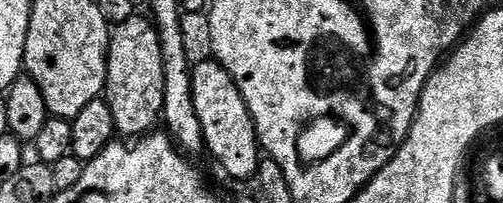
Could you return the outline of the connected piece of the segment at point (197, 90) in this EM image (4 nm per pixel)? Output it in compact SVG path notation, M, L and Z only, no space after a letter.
M208 58L194 65L191 74L191 93L193 102L197 106L197 118L201 118L201 130L203 131L203 143L206 151L215 155L215 160L235 180L247 180L259 171L261 161L261 145L259 137L255 135L255 124L251 121L251 115L247 109L247 103L241 98L241 94L235 85L235 79L224 70L214 59Z

